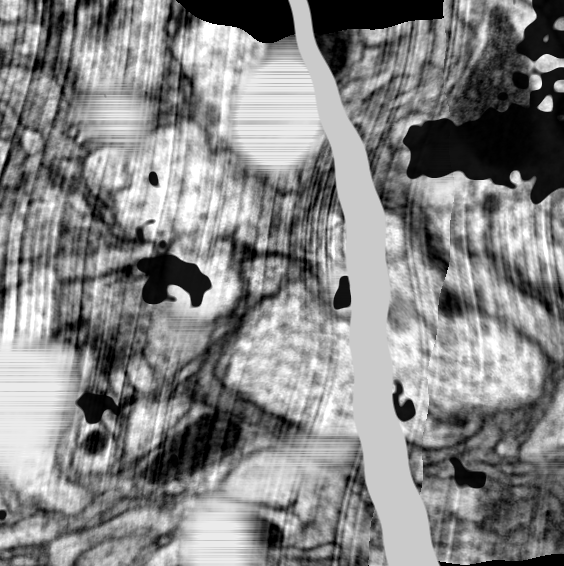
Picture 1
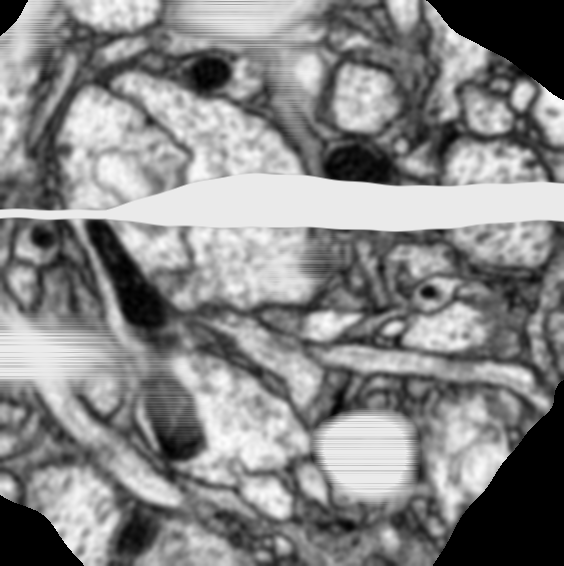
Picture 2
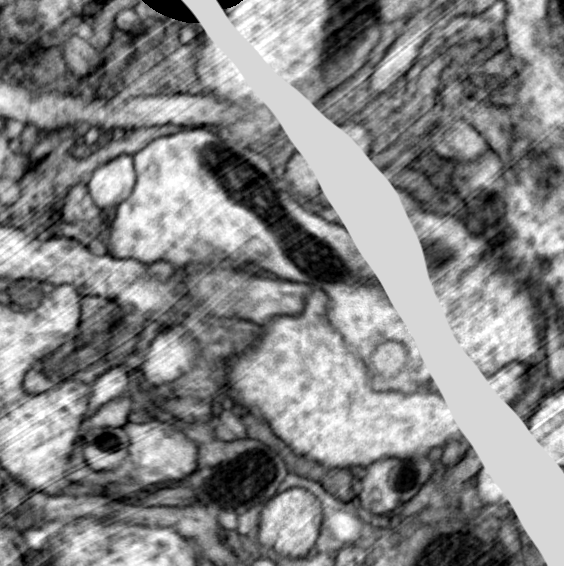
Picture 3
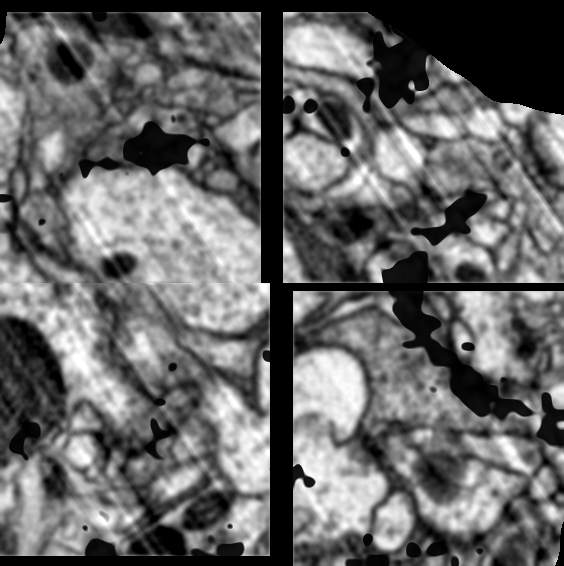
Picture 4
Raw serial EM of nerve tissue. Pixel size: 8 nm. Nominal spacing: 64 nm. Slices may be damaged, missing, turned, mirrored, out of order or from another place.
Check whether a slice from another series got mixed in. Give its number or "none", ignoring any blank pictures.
none

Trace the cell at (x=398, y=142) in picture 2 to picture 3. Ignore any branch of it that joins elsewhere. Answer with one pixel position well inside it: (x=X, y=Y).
(x=228, y=520)

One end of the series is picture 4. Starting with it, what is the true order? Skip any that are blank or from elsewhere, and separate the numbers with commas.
4, 1, 3, 2

